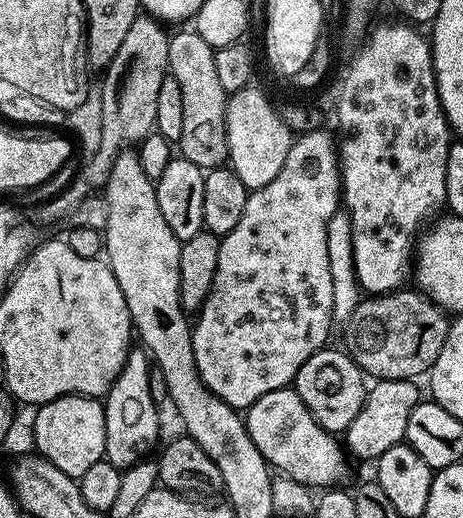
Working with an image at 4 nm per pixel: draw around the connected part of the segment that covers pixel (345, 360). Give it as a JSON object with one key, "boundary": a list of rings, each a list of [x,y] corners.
{"boundary":[[[326,347],[321,349],[303,367],[299,367],[295,388],[303,399],[307,411],[321,424],[328,433],[344,434],[346,429],[355,423],[355,419],[365,406],[367,392],[366,374],[349,358],[349,354],[340,348]]]}

